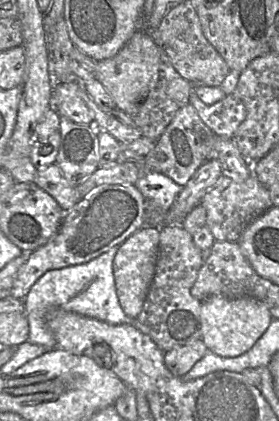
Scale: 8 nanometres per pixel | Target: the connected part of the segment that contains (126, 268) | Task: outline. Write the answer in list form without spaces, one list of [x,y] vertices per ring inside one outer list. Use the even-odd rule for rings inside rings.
[[[145,226],[132,234],[119,246],[114,258],[113,272],[119,304],[126,315],[132,319],[135,319],[141,312],[152,284],[158,256],[159,240],[159,227]]]

